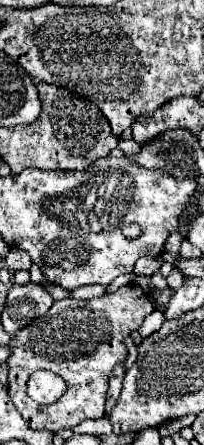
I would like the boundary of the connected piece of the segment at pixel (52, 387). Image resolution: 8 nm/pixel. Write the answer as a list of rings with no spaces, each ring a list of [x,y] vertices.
[[[36,371],[30,379],[30,397],[34,401],[52,403],[66,393],[66,381],[50,371]]]

